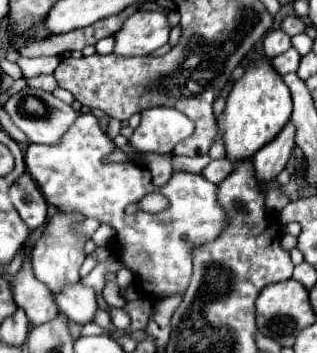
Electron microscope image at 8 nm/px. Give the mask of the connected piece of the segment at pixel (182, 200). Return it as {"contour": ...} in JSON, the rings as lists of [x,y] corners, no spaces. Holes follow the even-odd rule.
{"contour":[[[80,113],[74,125],[62,135],[62,139],[56,145],[30,145],[26,151],[26,169],[34,177],[34,181],[40,185],[44,197],[48,203],[62,211],[78,211],[84,217],[94,217],[100,223],[110,223],[116,231],[116,245],[120,247],[120,257],[124,259],[126,267],[132,269],[136,275],[138,285],[148,295],[174,295],[186,291],[192,275],[192,253],[196,247],[202,247],[210,241],[214,241],[224,227],[228,225],[226,211],[218,203],[218,185],[210,183],[202,175],[194,173],[174,173],[172,179],[164,187],[154,187],[150,171],[146,167],[140,167],[132,161],[126,163],[110,163],[106,157],[116,149],[114,141],[102,133],[98,119],[90,113]],[[148,193],[160,193],[168,199],[170,207],[160,213],[146,213],[142,209],[136,209],[134,205]]]}

